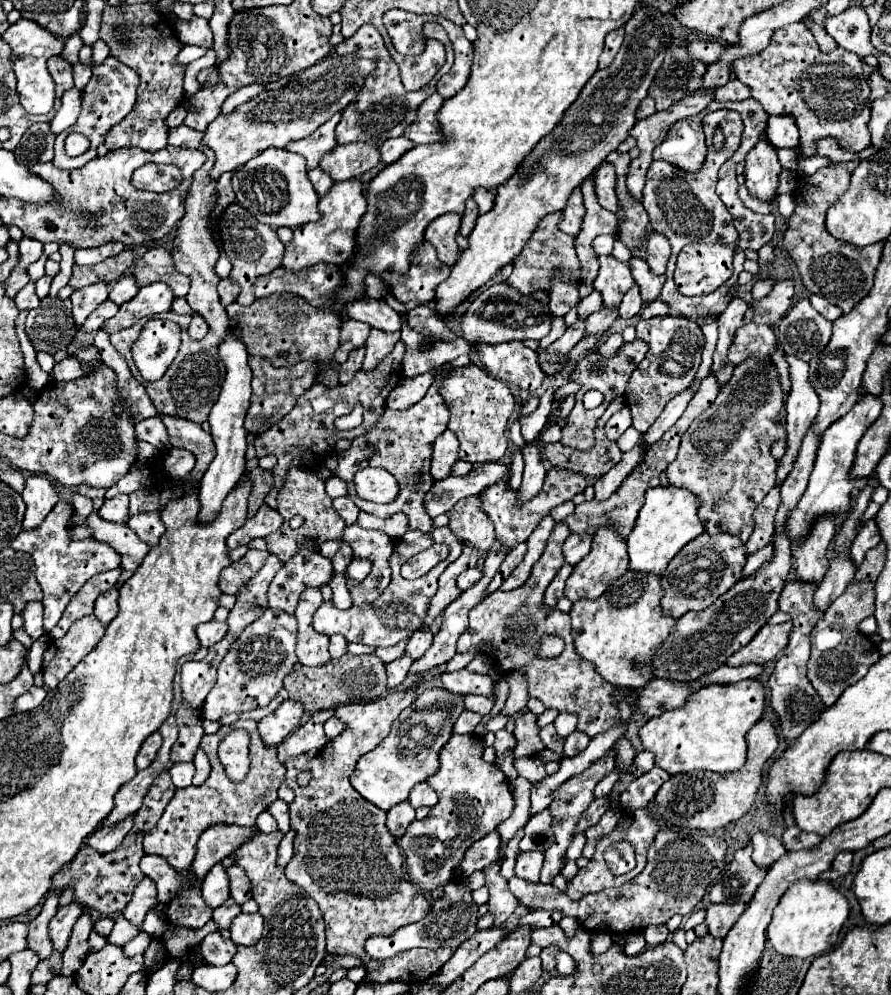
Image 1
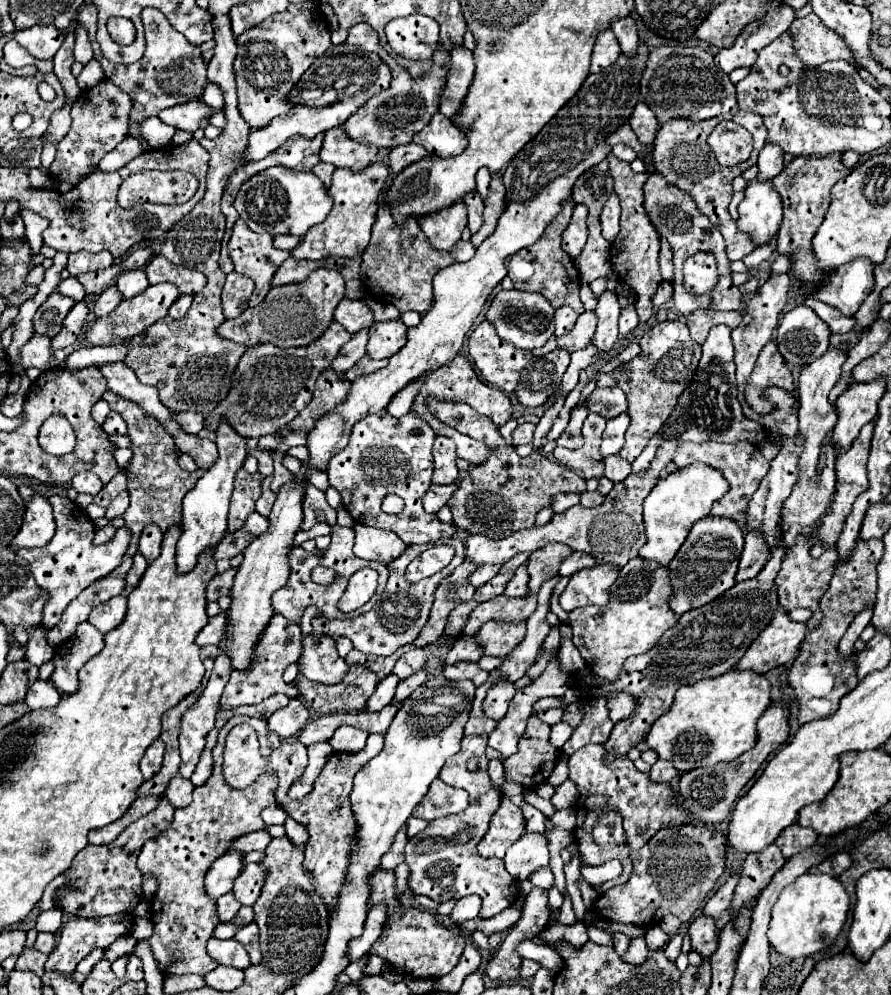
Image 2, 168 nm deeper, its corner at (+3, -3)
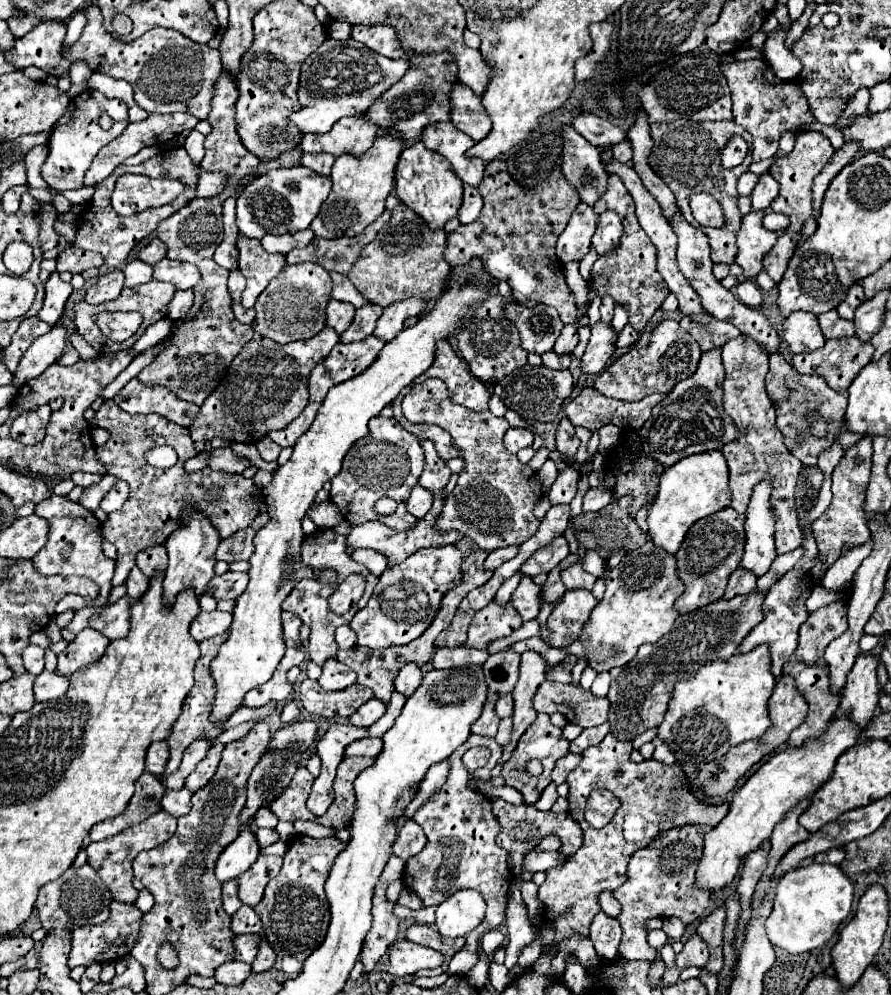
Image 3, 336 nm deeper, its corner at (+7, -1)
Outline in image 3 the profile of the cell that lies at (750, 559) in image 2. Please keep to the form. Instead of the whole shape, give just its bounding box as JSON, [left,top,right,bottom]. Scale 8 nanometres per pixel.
[724,567,756,599]

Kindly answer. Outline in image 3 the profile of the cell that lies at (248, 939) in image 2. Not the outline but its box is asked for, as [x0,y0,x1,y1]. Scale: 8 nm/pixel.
[252,941,276,973]

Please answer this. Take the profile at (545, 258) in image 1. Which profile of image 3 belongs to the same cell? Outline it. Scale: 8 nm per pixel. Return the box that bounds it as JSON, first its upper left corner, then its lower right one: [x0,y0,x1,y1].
[446,159,580,323]

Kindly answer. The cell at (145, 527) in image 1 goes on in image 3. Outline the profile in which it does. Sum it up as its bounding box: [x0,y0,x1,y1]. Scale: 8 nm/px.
[136,547,166,579]

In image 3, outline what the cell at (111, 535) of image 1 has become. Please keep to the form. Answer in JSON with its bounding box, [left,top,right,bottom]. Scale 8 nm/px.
[126,567,150,601]

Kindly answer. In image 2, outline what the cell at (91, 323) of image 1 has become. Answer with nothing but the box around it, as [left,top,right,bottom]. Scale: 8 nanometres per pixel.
[94,287,122,317]

